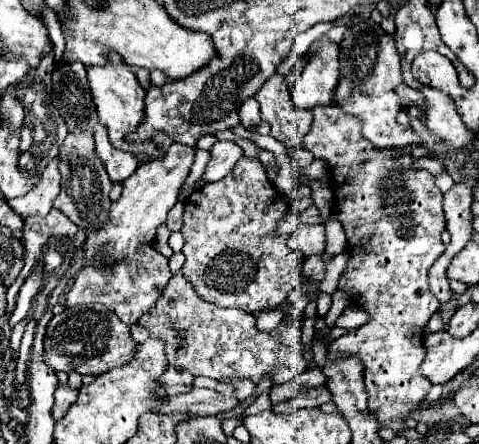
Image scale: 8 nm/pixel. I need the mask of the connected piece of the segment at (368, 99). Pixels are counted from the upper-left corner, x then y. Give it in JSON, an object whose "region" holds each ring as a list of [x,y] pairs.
{"region":[[[372,19],[360,21],[344,33],[344,39],[340,41],[340,81],[334,89],[334,105],[342,109],[346,115],[356,117],[362,125],[362,135],[366,141],[370,141],[374,147],[402,147],[402,145],[422,144],[423,141],[412,129],[404,129],[396,123],[396,115],[400,109],[400,97],[396,95],[396,87],[402,83],[402,69],[400,69],[400,55],[394,45],[394,37],[388,35],[378,23]]]}

